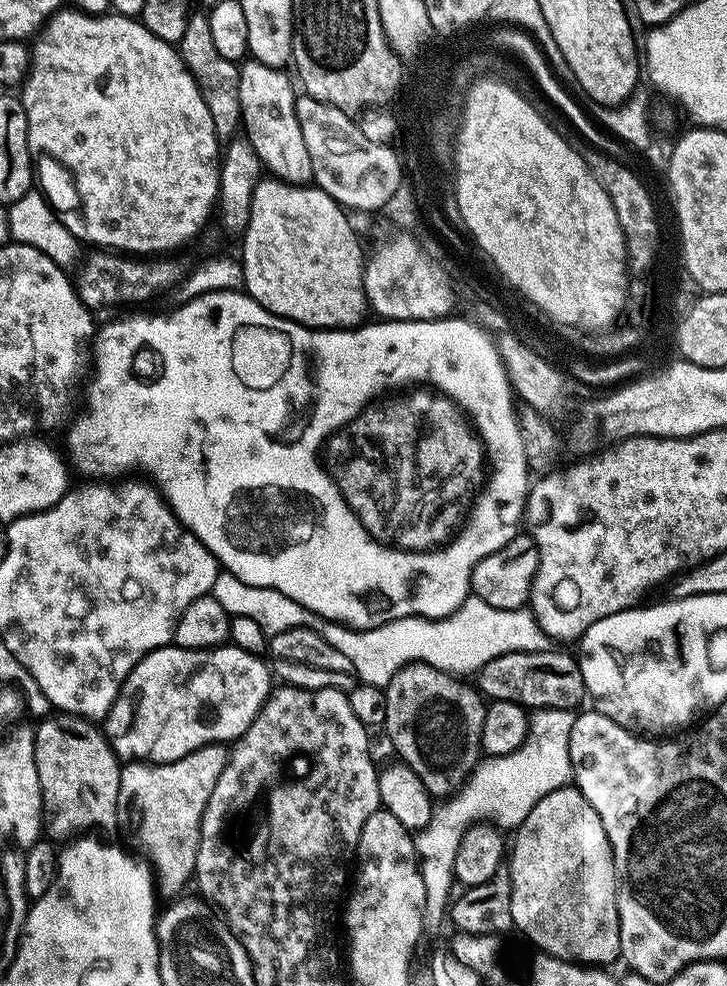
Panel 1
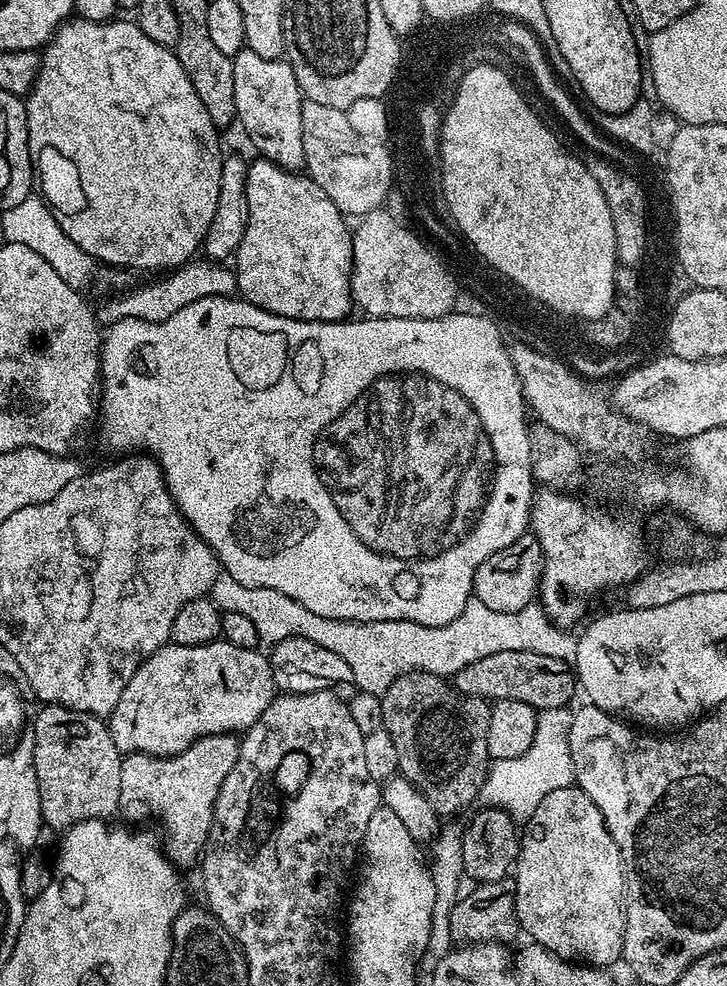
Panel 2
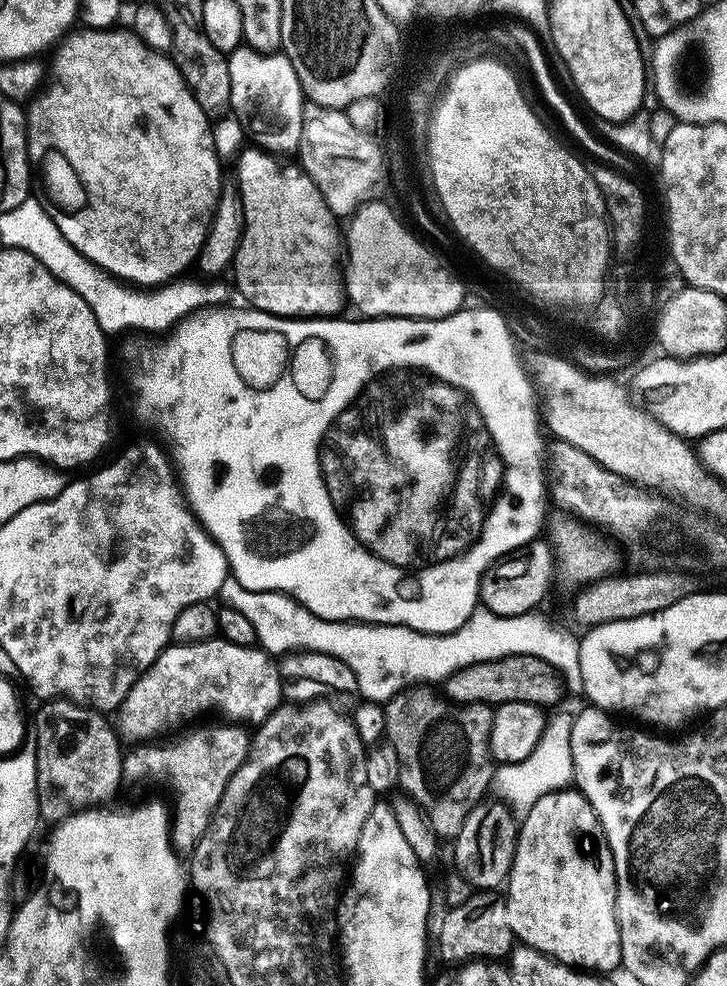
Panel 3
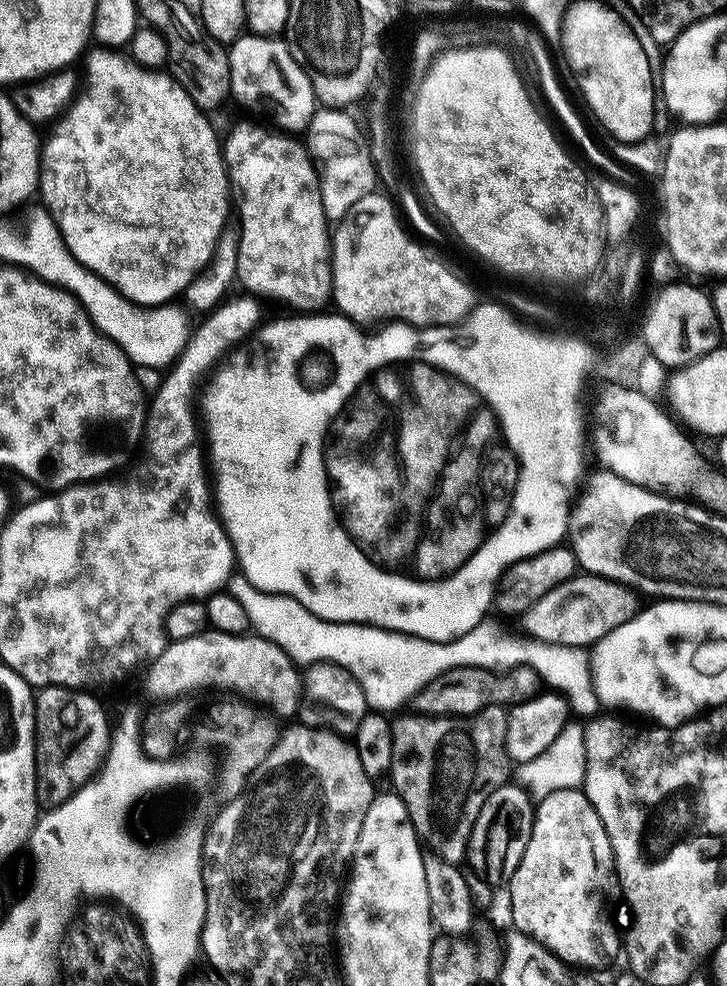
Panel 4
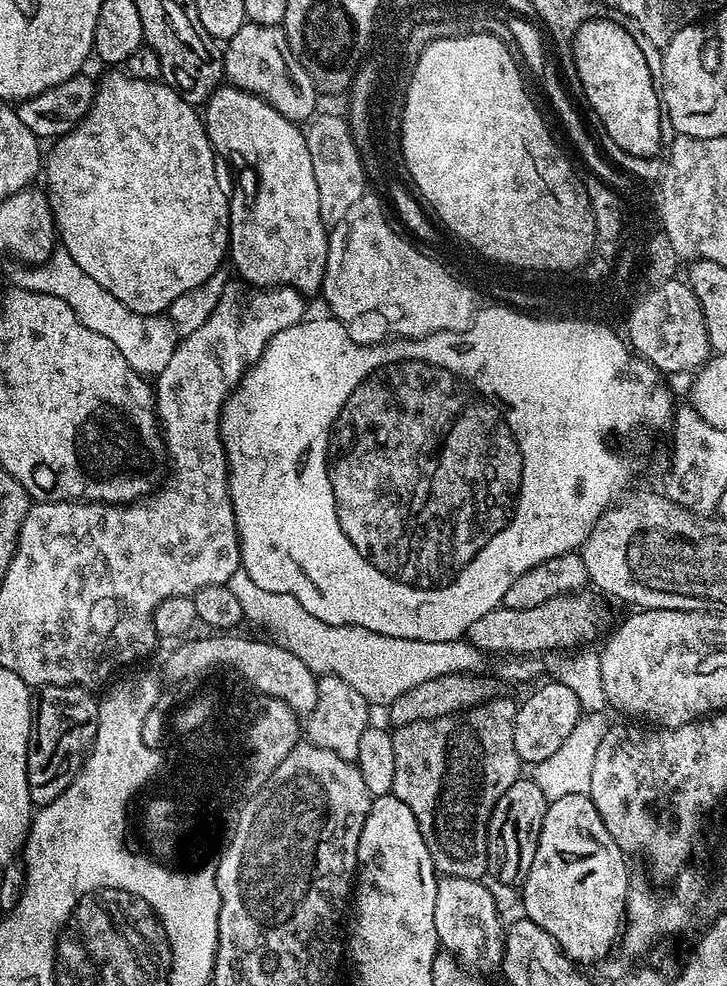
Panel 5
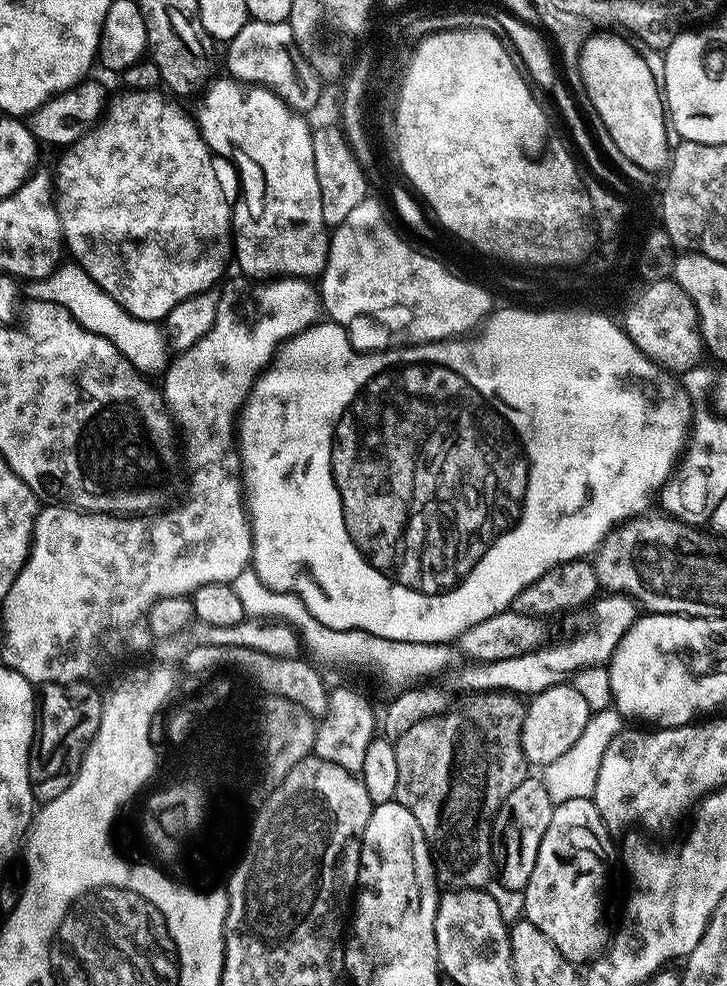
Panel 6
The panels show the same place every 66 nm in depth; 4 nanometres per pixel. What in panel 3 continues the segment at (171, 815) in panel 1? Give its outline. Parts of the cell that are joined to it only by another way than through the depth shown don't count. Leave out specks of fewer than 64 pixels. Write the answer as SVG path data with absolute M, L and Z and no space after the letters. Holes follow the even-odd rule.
M238 724L225 725L200 728L170 746L154 746L153 743L142 742L133 745L131 747L133 749L129 753L127 751L121 759L121 771L125 777L134 772L140 776L144 776L148 772L168 772L170 784L176 791L176 808L174 804L174 819L171 821L170 831L172 843L177 849L191 850L196 847L196 843L208 829L208 823L212 821L217 806L220 805L220 799L230 778L243 766L246 757L248 757L251 748L249 731Z

